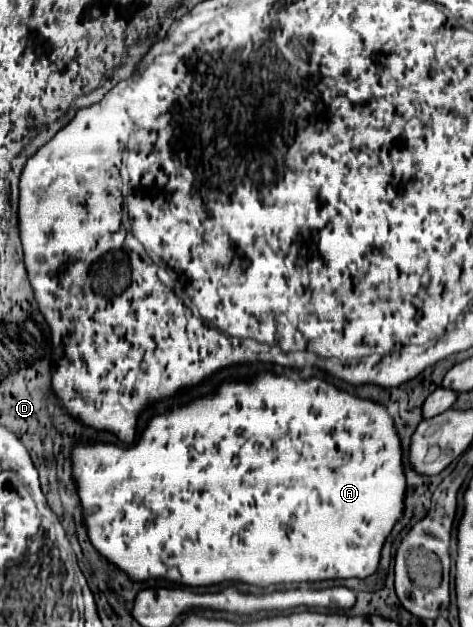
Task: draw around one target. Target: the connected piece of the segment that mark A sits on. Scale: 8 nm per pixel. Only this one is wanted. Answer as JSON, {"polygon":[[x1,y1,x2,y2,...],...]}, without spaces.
{"polygon":[[258,372,254,374,250,380,242,380,236,382,232,378,226,378,218,384,218,388,212,394,194,398,182,406,178,406,176,410,164,412,164,414,154,414,148,422,146,428,142,430,140,438,132,444,132,446,120,446,114,442,74,442,72,446,72,478,76,484,76,492,80,496,80,506,82,506,82,514,84,514,84,524,86,524,86,532,88,532,88,540,90,544,96,548,96,552,106,558,110,564,114,564,118,570,122,570,132,582,146,582,146,580,168,580,174,584,182,584,182,586,194,586,194,588,202,588,202,586,216,586,220,582,244,582,244,584,254,584,258,588,268,588,268,586,278,586,278,584,302,584,302,582,324,582,324,580,338,580,338,578,368,578,372,574,376,574,378,566,380,566,380,556,382,556,382,546,386,542,386,538,390,536,392,528,404,518,404,510,406,510,406,462,402,460,402,442,400,436,396,432,396,424,394,424,394,416,388,412,386,406,370,400,370,398,358,398,346,390,336,388,332,382,322,380,322,378,298,378,292,380,288,376,280,376,280,374,272,374,272,372]]}

